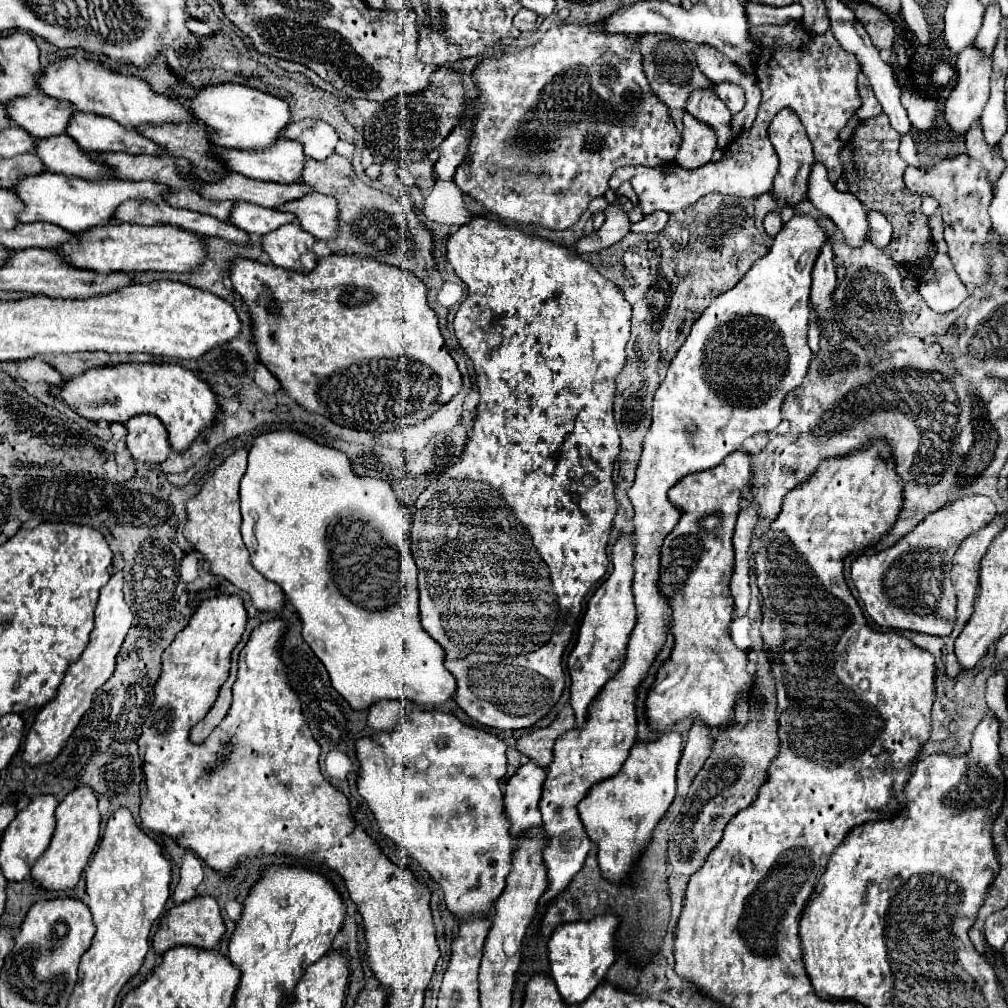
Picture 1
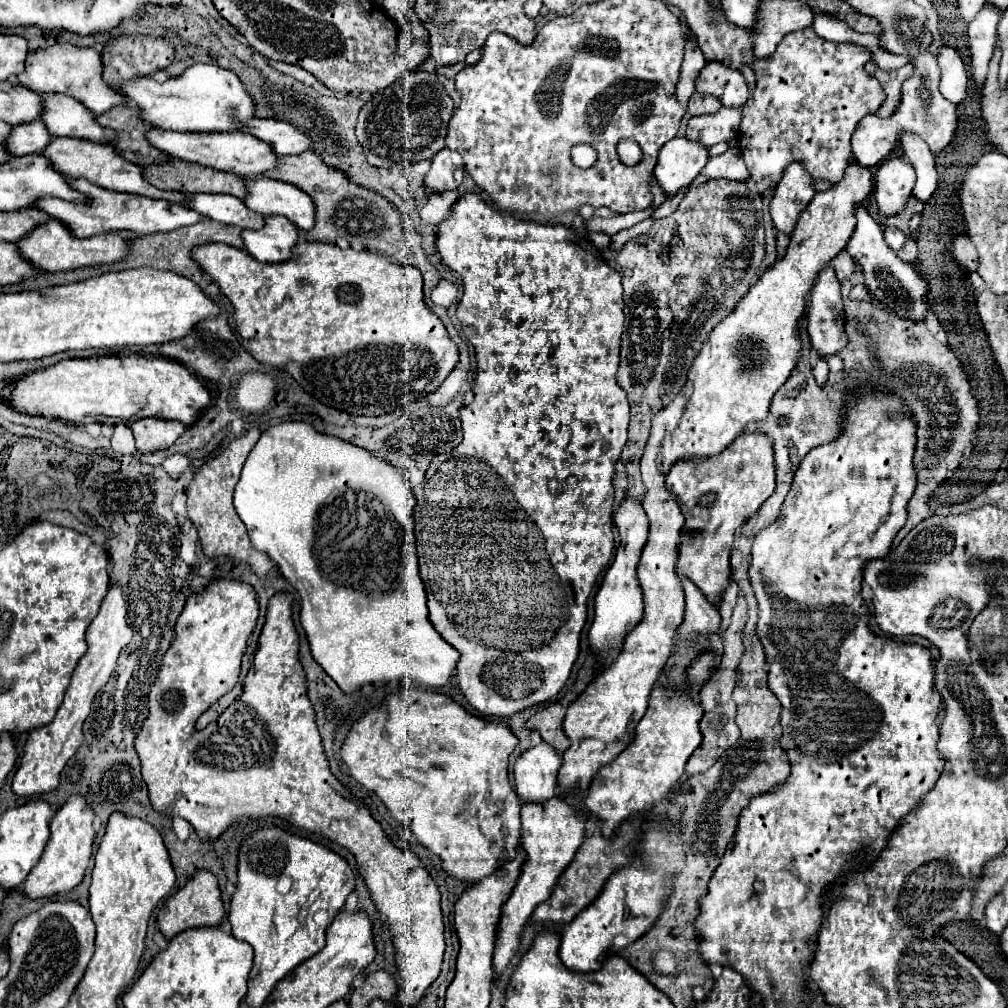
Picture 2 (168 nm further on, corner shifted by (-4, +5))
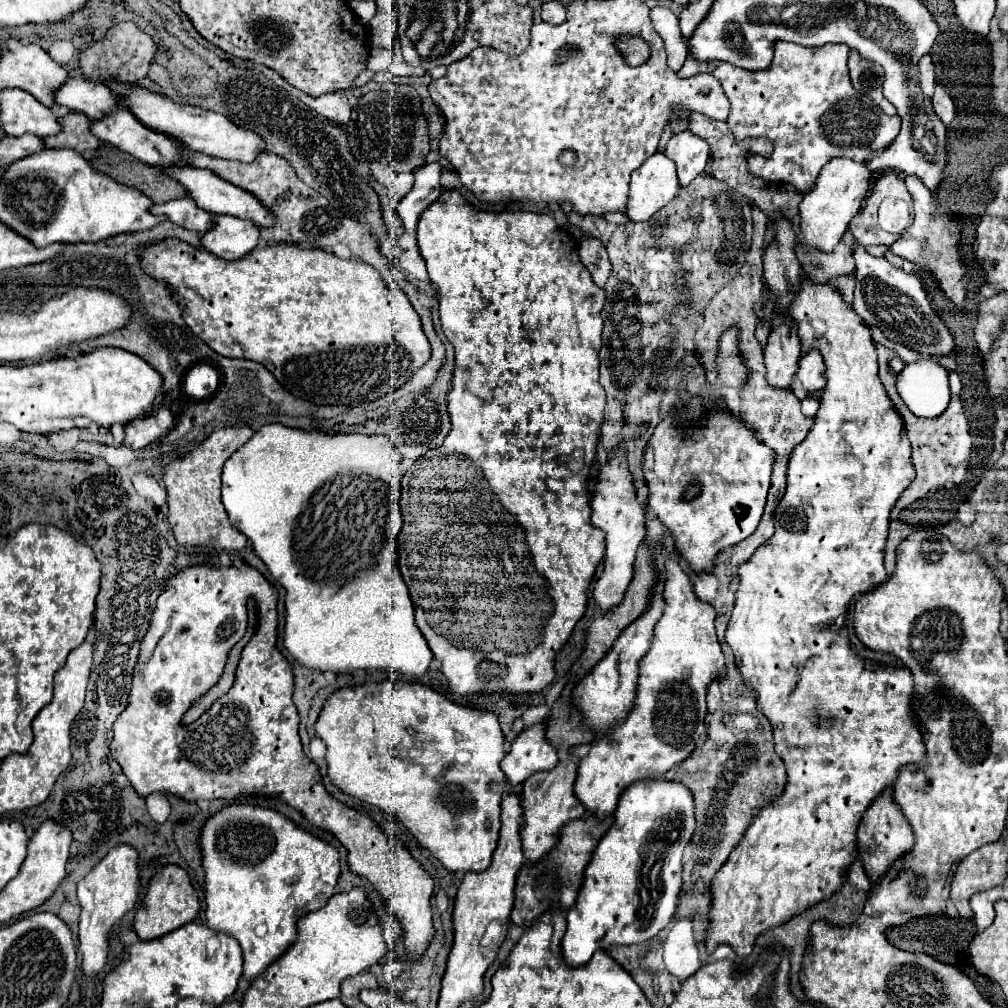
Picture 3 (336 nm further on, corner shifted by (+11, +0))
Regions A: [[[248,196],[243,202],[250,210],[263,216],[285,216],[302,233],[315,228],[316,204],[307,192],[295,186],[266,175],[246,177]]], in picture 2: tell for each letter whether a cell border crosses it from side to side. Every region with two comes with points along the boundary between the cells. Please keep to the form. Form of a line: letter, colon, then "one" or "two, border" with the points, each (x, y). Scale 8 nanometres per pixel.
A: one

